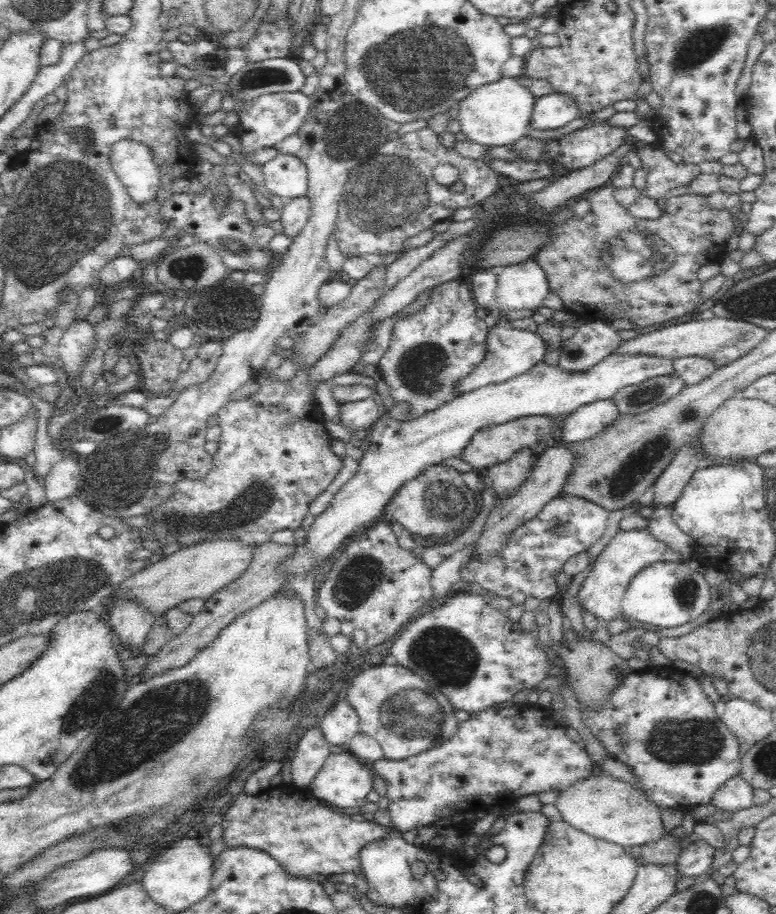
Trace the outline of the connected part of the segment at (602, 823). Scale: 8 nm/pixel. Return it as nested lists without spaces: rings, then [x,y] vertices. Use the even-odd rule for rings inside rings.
[[[603,772],[591,774],[568,786],[557,796],[555,806],[562,820],[570,826],[620,846],[642,846],[658,841],[666,834],[660,819],[662,809],[657,804],[636,787]]]

